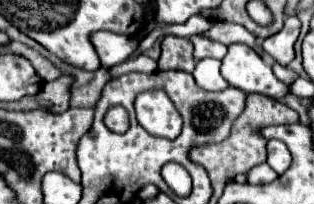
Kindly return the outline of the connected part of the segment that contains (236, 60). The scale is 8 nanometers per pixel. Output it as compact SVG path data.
M246 44L228 46L220 72L230 86L236 86L246 94L260 92L278 100L290 92L290 88L272 74L272 68Z

